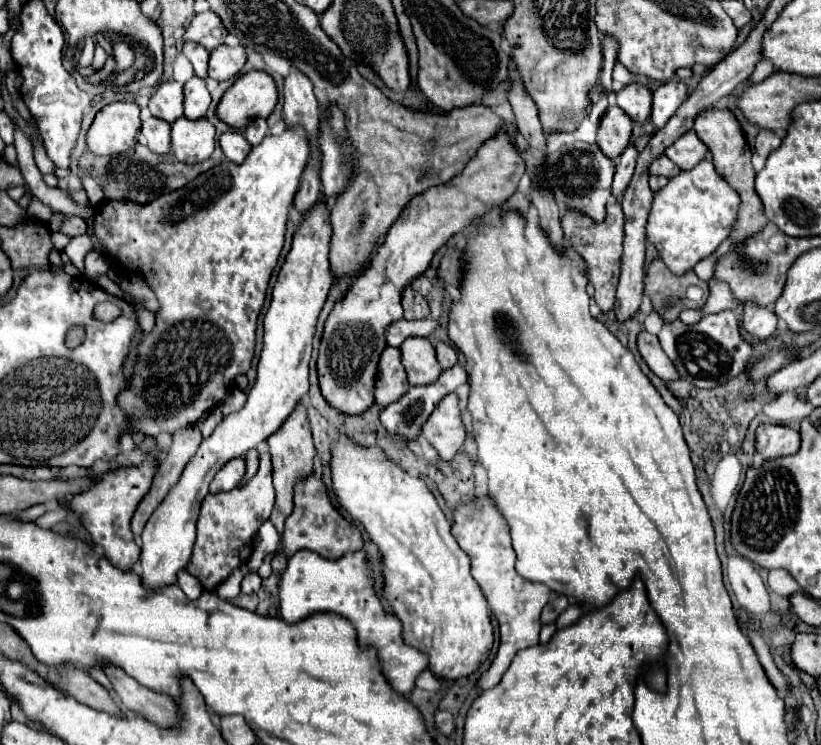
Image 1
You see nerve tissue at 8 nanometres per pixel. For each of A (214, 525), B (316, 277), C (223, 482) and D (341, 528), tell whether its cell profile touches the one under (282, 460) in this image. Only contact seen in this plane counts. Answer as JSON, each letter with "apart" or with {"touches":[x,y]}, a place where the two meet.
{"A":{"touches":[272,484]},"B":{"touches":[283,422]},"C":"apart","D":{"touches":[293,500]}}

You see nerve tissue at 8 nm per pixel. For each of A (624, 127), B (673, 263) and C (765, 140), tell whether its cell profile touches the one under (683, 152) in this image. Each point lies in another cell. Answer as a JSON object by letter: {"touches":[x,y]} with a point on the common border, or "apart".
{"A":"apart","B":{"touches":[695,164]},"C":"apart"}

